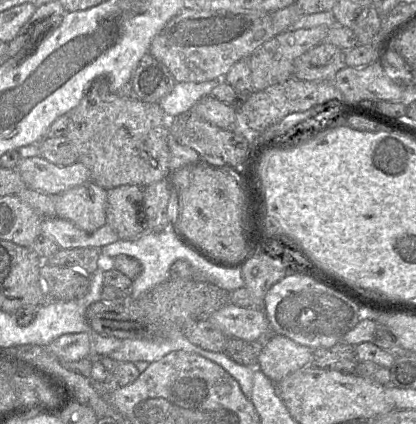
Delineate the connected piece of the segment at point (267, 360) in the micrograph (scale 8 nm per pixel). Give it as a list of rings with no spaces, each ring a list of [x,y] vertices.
[[[268,335],[260,349],[256,368],[274,384],[311,363],[313,349],[279,335]]]

